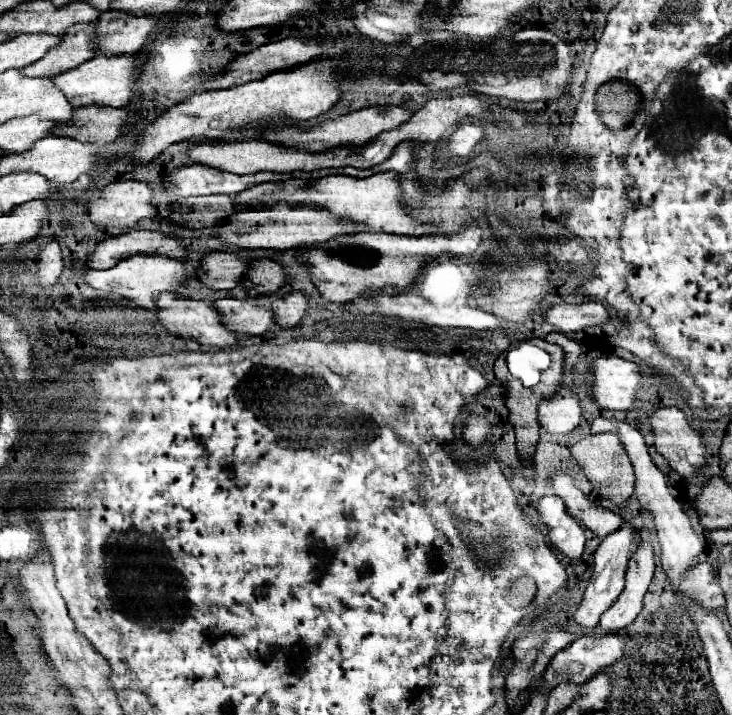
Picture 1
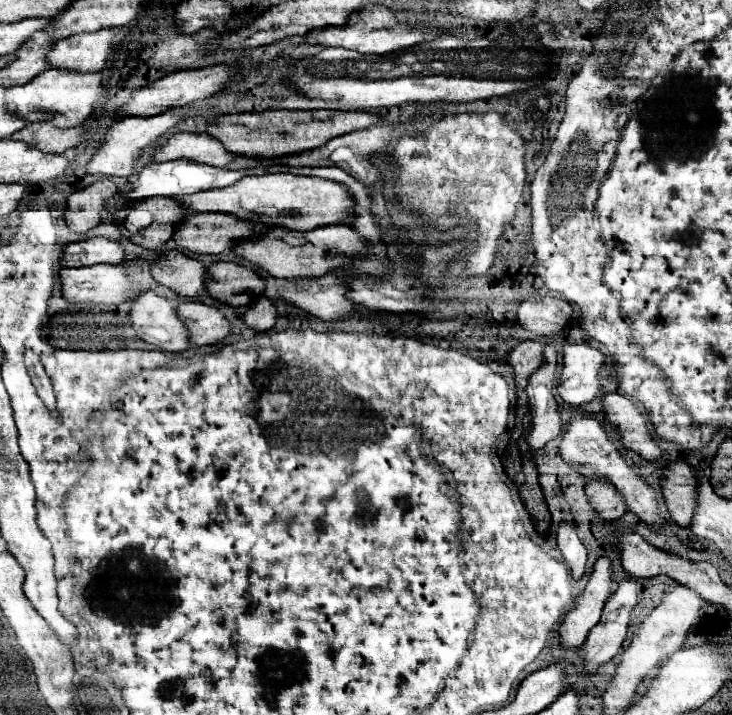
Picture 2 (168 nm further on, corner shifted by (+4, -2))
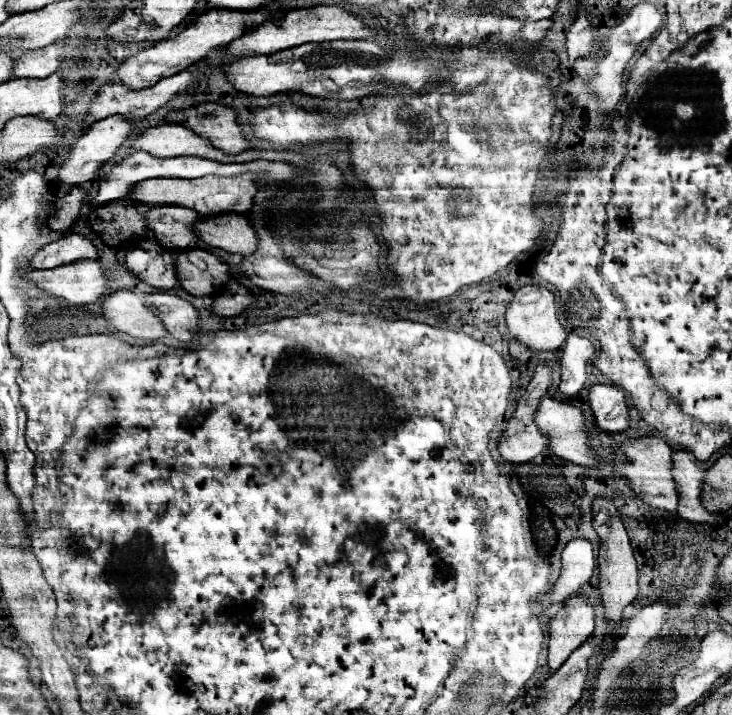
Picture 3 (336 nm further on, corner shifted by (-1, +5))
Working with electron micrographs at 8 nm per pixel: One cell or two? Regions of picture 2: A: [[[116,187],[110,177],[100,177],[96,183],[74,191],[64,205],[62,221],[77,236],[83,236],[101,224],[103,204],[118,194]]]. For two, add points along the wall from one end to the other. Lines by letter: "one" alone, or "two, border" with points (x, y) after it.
A: one

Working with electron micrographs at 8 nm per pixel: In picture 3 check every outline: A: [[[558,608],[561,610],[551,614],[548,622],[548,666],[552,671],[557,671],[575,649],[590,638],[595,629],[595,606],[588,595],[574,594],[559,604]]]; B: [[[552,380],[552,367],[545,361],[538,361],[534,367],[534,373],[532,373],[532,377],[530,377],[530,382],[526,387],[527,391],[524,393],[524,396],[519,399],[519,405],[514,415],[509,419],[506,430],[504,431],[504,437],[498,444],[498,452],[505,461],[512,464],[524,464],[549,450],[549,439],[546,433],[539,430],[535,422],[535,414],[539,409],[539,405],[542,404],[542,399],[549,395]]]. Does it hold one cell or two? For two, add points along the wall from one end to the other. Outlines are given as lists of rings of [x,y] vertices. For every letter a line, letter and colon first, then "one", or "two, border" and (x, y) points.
A: one
B: one

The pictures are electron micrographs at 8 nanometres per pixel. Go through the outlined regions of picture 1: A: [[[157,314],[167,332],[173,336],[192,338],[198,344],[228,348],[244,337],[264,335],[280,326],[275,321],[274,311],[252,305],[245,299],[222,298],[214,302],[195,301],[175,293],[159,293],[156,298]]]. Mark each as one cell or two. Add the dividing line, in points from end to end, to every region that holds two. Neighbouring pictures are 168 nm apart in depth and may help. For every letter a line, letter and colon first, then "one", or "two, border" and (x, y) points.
A: two, border (210, 303), (220, 314), (221, 319), (242, 337)

